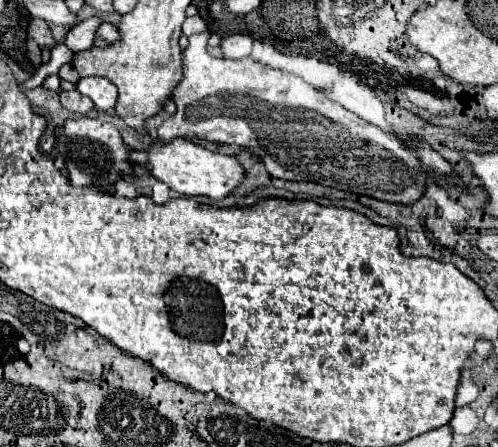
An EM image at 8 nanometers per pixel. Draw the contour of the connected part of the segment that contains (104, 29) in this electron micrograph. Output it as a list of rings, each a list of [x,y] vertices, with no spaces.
[[[103,23],[99,29],[97,29],[97,37],[105,43],[117,43],[119,35],[117,35],[117,25],[113,23]]]

